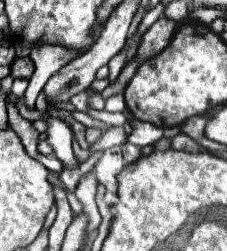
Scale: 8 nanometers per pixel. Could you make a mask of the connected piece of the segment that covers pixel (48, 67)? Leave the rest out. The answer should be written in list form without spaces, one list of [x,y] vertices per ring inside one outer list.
[[[38,45],[32,49],[30,59],[34,61],[34,73],[30,77],[30,85],[24,93],[26,97],[26,105],[34,107],[38,93],[42,91],[42,87],[46,85],[46,81],[60,71],[66,63],[70,63],[74,57],[78,57],[82,51],[74,51],[70,47],[62,47],[62,45]]]

